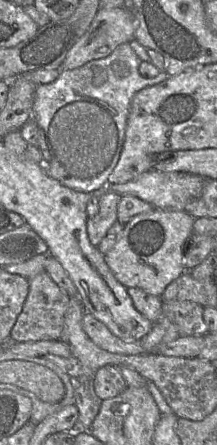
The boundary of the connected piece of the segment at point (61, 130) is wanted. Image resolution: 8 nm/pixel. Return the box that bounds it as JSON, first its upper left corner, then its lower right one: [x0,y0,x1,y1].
[33,39,169,193]

